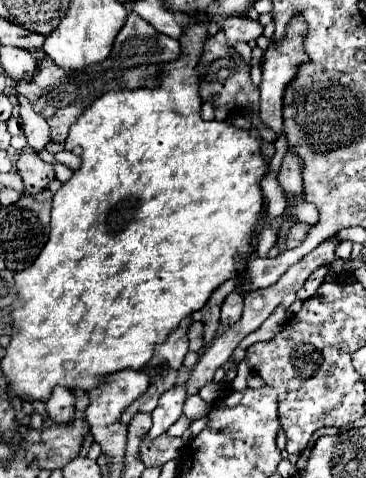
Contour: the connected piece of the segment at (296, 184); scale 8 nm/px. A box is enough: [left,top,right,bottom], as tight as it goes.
[277,152,303,198]

